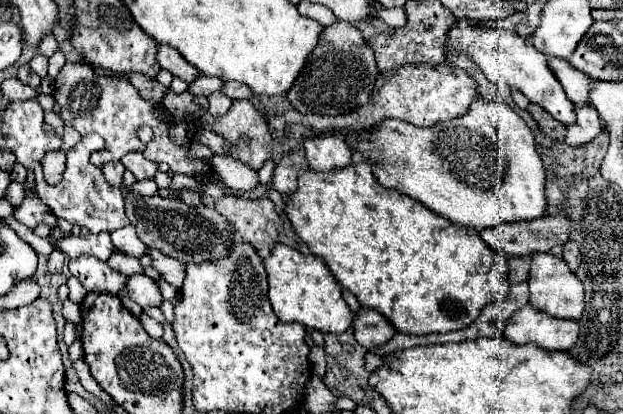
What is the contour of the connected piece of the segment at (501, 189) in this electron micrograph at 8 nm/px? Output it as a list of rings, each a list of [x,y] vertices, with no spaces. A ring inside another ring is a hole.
[[[478,95],[464,115],[450,121],[438,121],[430,127],[416,127],[406,121],[384,119],[372,131],[336,131],[334,135],[342,135],[350,149],[358,151],[362,159],[368,159],[374,165],[374,175],[382,187],[398,189],[404,195],[410,195],[428,209],[442,213],[456,225],[482,231],[500,223],[532,221],[546,213],[546,171],[540,155],[536,153],[534,133],[514,111],[510,111],[510,107],[502,105],[500,101]]]

